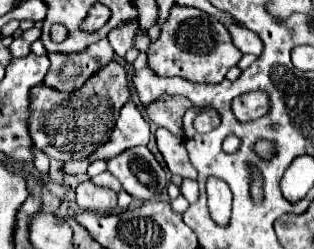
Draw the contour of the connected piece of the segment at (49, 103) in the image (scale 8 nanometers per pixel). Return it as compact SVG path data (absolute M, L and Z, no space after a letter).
M115 60L99 70L95 76L91 76L81 88L69 94L39 84L29 92L27 126L31 140L49 158L55 158L59 162L85 158L109 140L117 120L117 112L121 110L121 106L127 104L129 96L131 94L127 88L125 70Z

